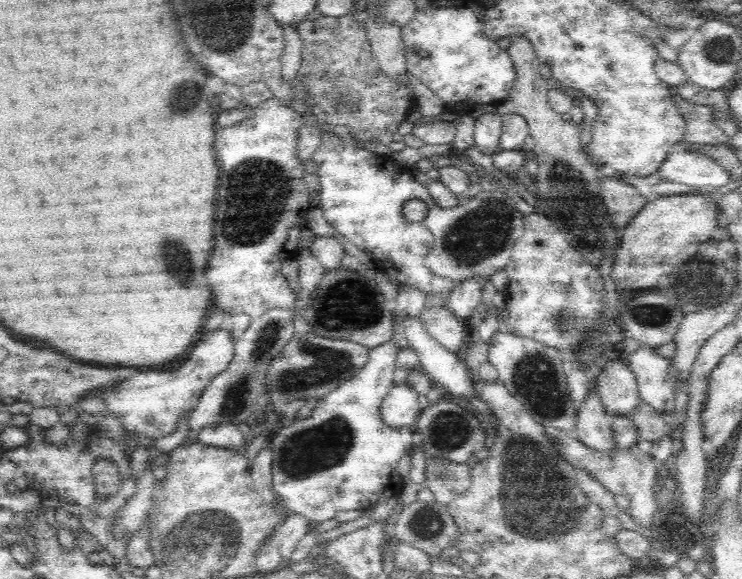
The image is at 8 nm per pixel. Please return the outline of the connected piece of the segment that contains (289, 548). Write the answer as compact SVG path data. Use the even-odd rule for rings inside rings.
M289 513L287 519L274 532L274 536L270 540L278 547L284 562L287 562L292 556L300 539L308 534L309 523L304 516Z

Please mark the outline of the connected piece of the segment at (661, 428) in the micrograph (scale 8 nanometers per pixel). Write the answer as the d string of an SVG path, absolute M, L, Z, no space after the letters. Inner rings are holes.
M639 402L629 419L636 425L638 438L648 442L658 442L668 432L668 427L659 411L652 406Z

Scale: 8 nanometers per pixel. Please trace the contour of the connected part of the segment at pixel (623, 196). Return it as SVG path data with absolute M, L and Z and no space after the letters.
M606 176L599 180L601 199L609 214L609 219L618 230L625 228L644 208L648 199L636 187L627 184L617 176Z

